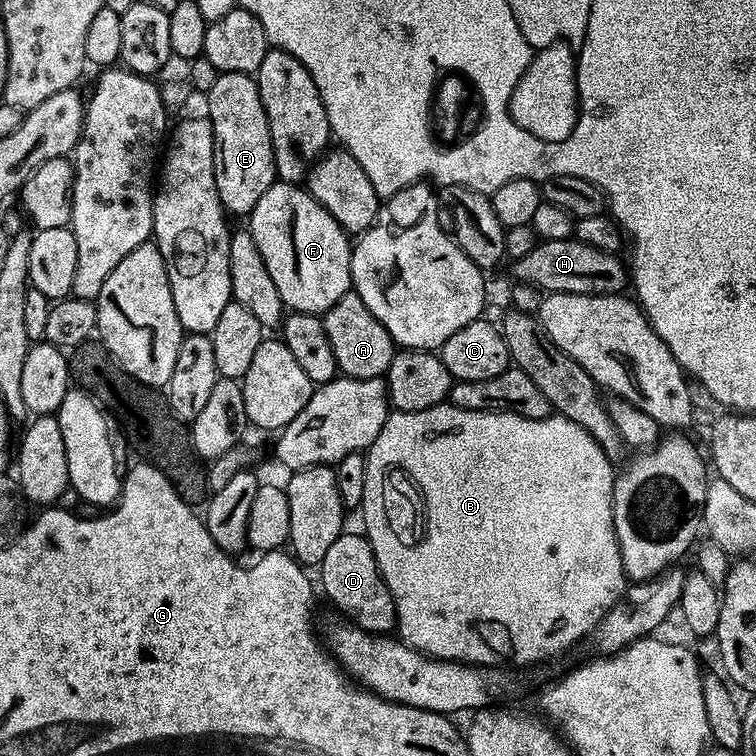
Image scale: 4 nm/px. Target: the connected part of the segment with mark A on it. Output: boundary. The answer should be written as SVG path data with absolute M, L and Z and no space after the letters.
M353 290L342 294L334 306L323 313L326 338L330 338L330 350L334 350L337 369L345 376L352 376L355 380L375 380L383 377L388 371L393 356L398 348L393 344L386 326L366 310L366 302Z

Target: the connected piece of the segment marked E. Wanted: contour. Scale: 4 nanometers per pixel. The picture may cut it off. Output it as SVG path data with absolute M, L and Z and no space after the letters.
M220 72L217 81L210 91L206 93L208 100L207 119L212 121L214 130L214 146L216 147L216 166L214 178L216 189L225 209L241 218L247 217L254 210L258 198L266 194L271 184L277 183L276 163L274 162L274 150L270 142L270 126L266 118L266 110L262 106L262 98L258 94L258 86L255 79L246 72Z

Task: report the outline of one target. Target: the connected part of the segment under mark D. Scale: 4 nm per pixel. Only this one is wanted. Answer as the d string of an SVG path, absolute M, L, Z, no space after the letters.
M351 530L345 531L334 542L334 546L330 546L330 550L326 550L326 558L318 566L320 572L320 580L318 576L318 584L324 587L324 592L328 595L328 600L341 612L341 617L347 618L358 628L364 628L367 632L377 634L388 634L396 628L396 607L394 606L394 598L390 594L390 590L386 586L386 582L380 577L380 571L376 565L376 551L372 548L367 535L360 534L355 536Z

